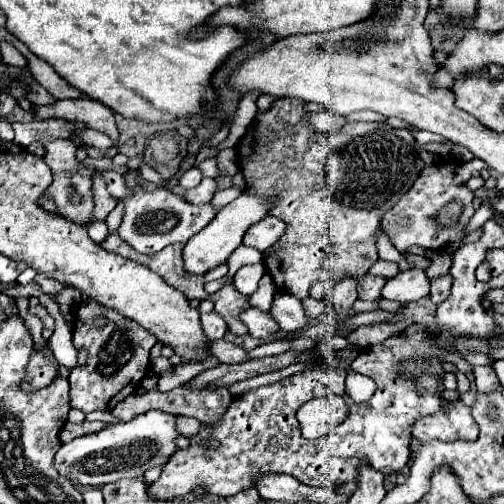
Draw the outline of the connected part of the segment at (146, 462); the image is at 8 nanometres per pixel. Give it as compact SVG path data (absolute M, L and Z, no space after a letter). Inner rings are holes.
M147 411L131 421L113 423L93 435L81 435L69 443L63 443L55 453L53 467L61 471L61 477L69 477L73 483L83 487L107 485L121 479L139 479L151 467L165 465L177 451L177 439L181 433L175 425L177 417L165 411ZM95 457L95 467L89 467L89 459Z

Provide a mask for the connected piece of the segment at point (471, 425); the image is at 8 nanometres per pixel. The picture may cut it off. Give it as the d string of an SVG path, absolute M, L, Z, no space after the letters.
M445 401L441 411L417 419L413 425L413 437L417 441L477 439L477 433L479 427L471 417L471 409L461 401Z

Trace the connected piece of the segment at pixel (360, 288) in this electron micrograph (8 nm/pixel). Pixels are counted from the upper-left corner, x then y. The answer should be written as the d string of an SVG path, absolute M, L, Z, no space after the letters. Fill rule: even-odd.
M361 275L357 277L357 293L359 293L359 299L365 299L365 301L373 301L377 297L381 297L381 289L385 285L385 277L379 277L379 275Z

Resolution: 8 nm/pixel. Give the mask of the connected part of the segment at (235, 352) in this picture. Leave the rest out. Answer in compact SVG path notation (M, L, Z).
M225 339L213 341L209 351L221 361L221 363L243 363L245 359L249 359L249 353L243 347L237 347Z

